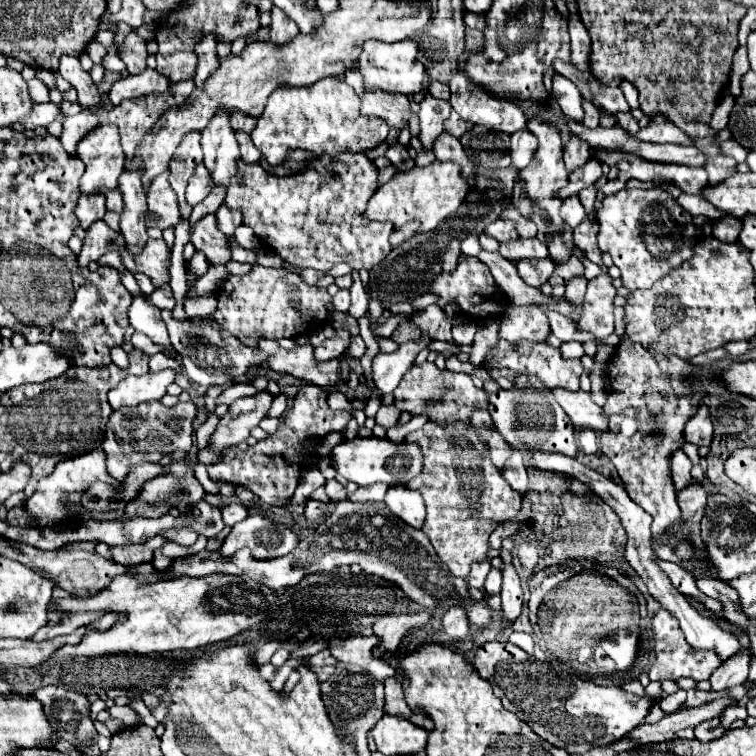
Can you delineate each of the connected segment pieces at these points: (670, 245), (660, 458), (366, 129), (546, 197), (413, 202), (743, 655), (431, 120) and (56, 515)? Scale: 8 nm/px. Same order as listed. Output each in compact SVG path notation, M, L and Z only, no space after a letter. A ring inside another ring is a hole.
M623 188L613 196L605 196L603 208L597 212L597 222L597 246L609 252L613 264L621 270L623 286L629 290L651 288L659 278L667 276L671 268L689 260L697 242L691 214L661 188Z
M623 336L607 366L611 394L605 404L605 414L611 422L609 430L601 434L601 452L613 462L631 500L653 516L653 534L663 534L681 518L669 474L669 458L685 444L683 428L697 412L705 394L687 394L685 390L693 388L695 382L691 378L677 378L673 374L693 372L693 368L693 364L677 356L653 356L627 336Z
M341 76L321 78L313 86L305 88L283 84L269 96L251 138L271 166L281 164L289 150L298 148L315 152L317 156L323 152L329 156L339 156L343 152L365 152L385 142L389 126L381 118L361 116L359 106L361 98Z
M539 116L529 118L527 128L535 134L535 138L539 140L539 148L531 160L531 164L523 170L519 170L519 176L515 180L515 188L513 188L513 206L529 220L533 220L537 224L537 238L543 240L549 246L549 256L561 264L571 256L571 248L573 248L573 236L571 236L571 228L569 224L563 222L563 218L559 216L559 208L561 208L561 200L553 198L553 194L563 188L567 184L567 176L569 172L565 172L565 162L563 162L563 142L561 142L561 132L559 128L551 126L549 122L541 120Z
M435 160L425 168L415 166L407 172L397 172L387 184L379 186L379 190L369 200L365 216L369 220L389 220L395 224L395 228L401 228L405 222L419 220L423 224L421 232L429 232L463 204L467 192L469 184L461 174L461 166L453 160Z
M737 652L731 656L731 660L723 662L711 676L711 690L725 690L737 684L743 684L747 680L749 672L749 652Z
M425 96L421 100L419 120L421 120L421 142L425 150L431 150L433 140L443 132L443 122L449 118L451 104L447 100L437 100L433 96Z
M97 448L97 450L91 450L87 454L81 454L81 456L75 456L75 458L69 458L69 460L61 460L57 462L55 470L43 478L39 482L39 486L43 486L43 490L37 490L31 498L27 498L25 506L27 510L39 518L37 526L43 528L43 526L57 526L61 522L67 520L67 516L75 514L75 506L81 504L81 496L83 492L97 480L103 480L103 482L111 482L111 476L107 474L107 466L105 466L105 452L103 448Z

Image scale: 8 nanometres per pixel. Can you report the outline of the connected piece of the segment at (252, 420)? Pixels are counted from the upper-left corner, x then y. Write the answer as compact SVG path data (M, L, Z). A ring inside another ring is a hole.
M269 390L257 392L257 396L241 398L231 404L229 412L219 420L219 426L213 434L213 440L209 448L201 450L197 454L197 460L203 464L213 464L221 460L221 452L229 446L237 446L239 442L245 442L251 434L251 428L259 424L261 418L267 416L273 402L273 394Z

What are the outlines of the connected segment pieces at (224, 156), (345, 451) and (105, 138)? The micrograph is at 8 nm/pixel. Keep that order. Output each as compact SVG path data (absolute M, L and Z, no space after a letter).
M217 112L211 124L201 132L201 148L205 156L205 166L217 184L229 186L229 180L237 174L239 144L235 140L235 130L229 124L231 112Z
M355 438L345 440L343 444L335 446L333 450L333 466L341 476L345 476L349 482L355 482L359 486L385 482L385 484L405 484L413 480L419 474L419 468L423 464L423 456L413 442L391 442L389 438Z
M101 124L81 138L77 156L85 164L81 176L81 194L97 194L97 188L117 188L117 178L125 170L125 154L119 144L119 132L113 124Z

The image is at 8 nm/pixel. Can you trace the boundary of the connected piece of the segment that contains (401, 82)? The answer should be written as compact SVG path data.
M367 40L361 46L361 54L357 58L359 72L363 74L365 88L379 88L389 94L405 94L415 96L421 92L425 84L425 68L421 62L417 62L417 44L415 40L403 40L403 42L379 42L379 40Z

